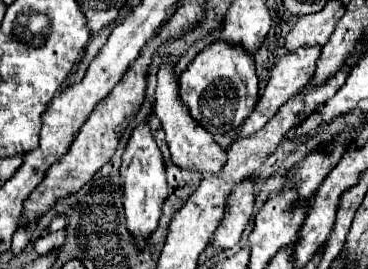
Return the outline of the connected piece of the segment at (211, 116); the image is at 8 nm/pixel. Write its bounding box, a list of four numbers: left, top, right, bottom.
[179,39,259,133]

